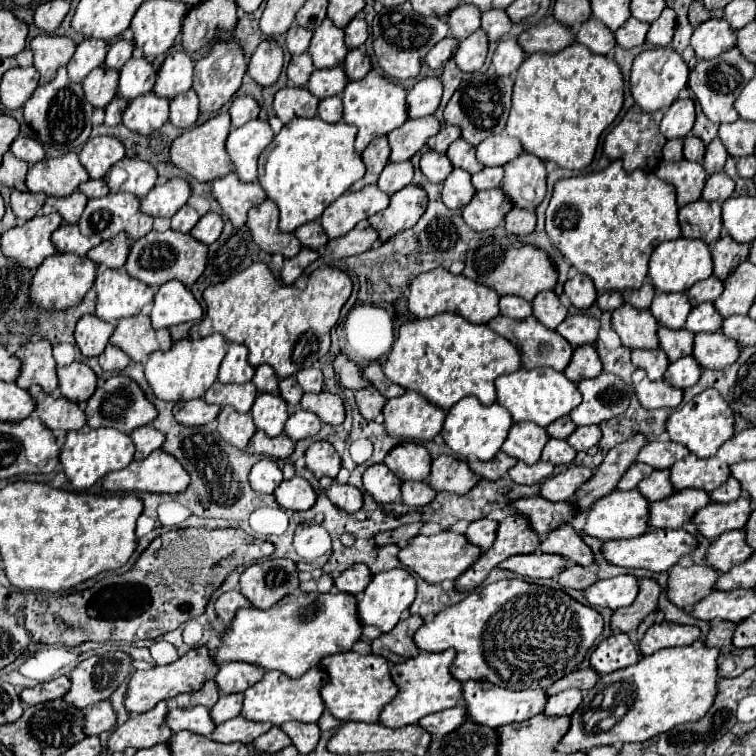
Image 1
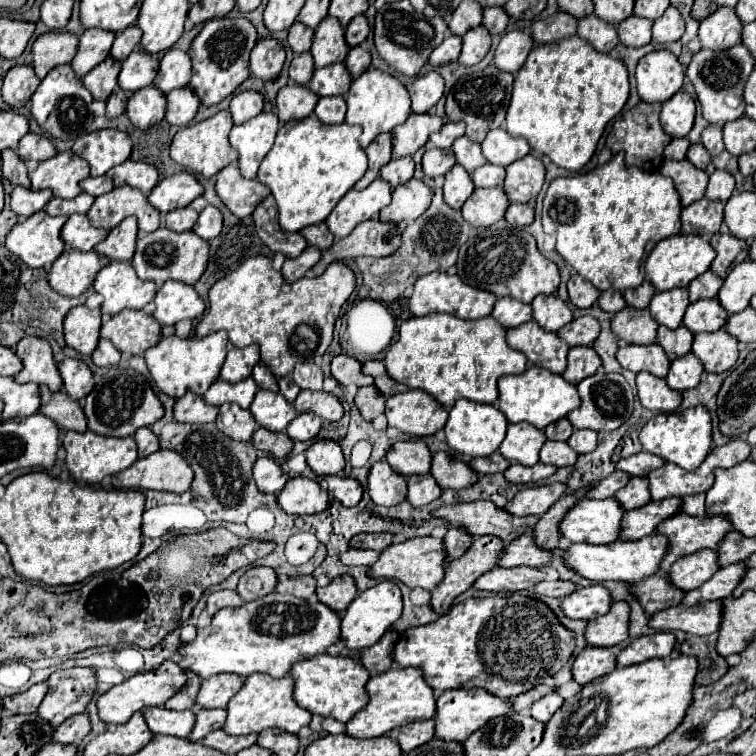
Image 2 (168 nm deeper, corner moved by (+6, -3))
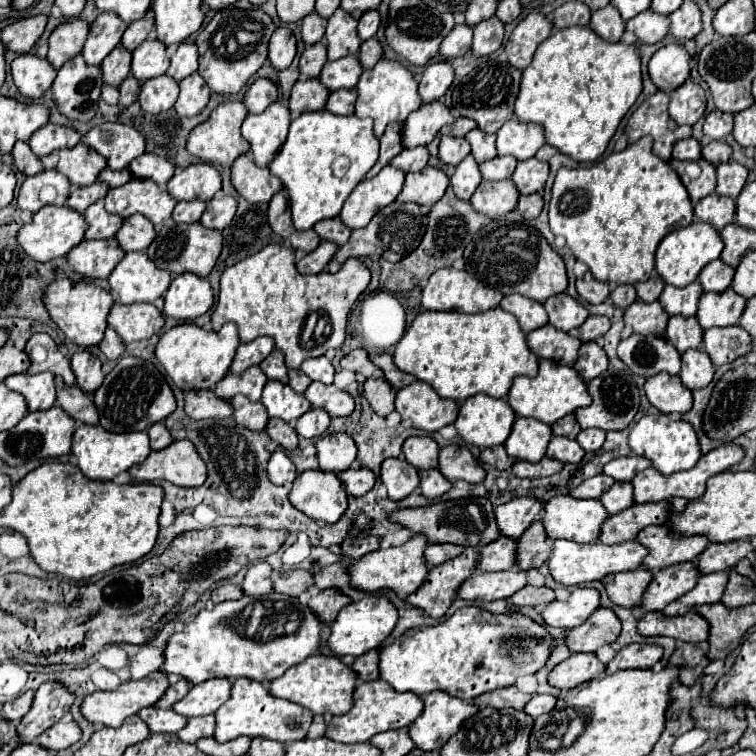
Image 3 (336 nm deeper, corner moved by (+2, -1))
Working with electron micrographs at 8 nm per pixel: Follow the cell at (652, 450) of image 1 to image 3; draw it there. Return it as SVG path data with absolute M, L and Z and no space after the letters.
M624 456L624 458L616 458L612 462L608 462L604 466L604 474L620 480L620 482L626 482L626 480L632 480L638 472L646 470L648 466L652 466L652 462L648 458L642 458L642 456Z

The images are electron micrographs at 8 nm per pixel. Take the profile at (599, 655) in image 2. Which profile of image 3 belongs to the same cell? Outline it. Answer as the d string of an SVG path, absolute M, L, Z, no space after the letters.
M576 652L564 662L560 662L548 676L548 682L560 690L570 690L588 680L606 674L606 664L598 660L592 652Z

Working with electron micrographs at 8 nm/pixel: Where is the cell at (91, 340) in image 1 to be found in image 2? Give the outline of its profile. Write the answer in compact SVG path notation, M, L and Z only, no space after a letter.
M74 306L64 320L64 340L70 348L80 354L92 354L98 346L100 336L100 308L90 310L88 306Z

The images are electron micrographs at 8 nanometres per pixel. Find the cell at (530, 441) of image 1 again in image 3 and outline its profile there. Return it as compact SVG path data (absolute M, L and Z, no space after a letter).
M516 418L504 448L516 460L538 462L546 454L550 440L552 430L548 424L542 424L534 418Z

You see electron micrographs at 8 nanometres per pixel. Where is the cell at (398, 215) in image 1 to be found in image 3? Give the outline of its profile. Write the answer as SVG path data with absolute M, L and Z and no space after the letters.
M426 166L416 174L406 174L406 182L402 192L398 194L398 202L414 202L418 206L432 206L436 204L448 188L448 176L438 170Z

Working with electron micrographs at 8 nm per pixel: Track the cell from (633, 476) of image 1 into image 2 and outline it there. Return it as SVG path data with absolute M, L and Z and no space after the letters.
M616 470L616 472L612 472L610 476L602 478L596 486L592 486L592 488L586 492L586 496L588 496L588 498L612 498L628 480L630 480L630 476L628 476L626 472Z

